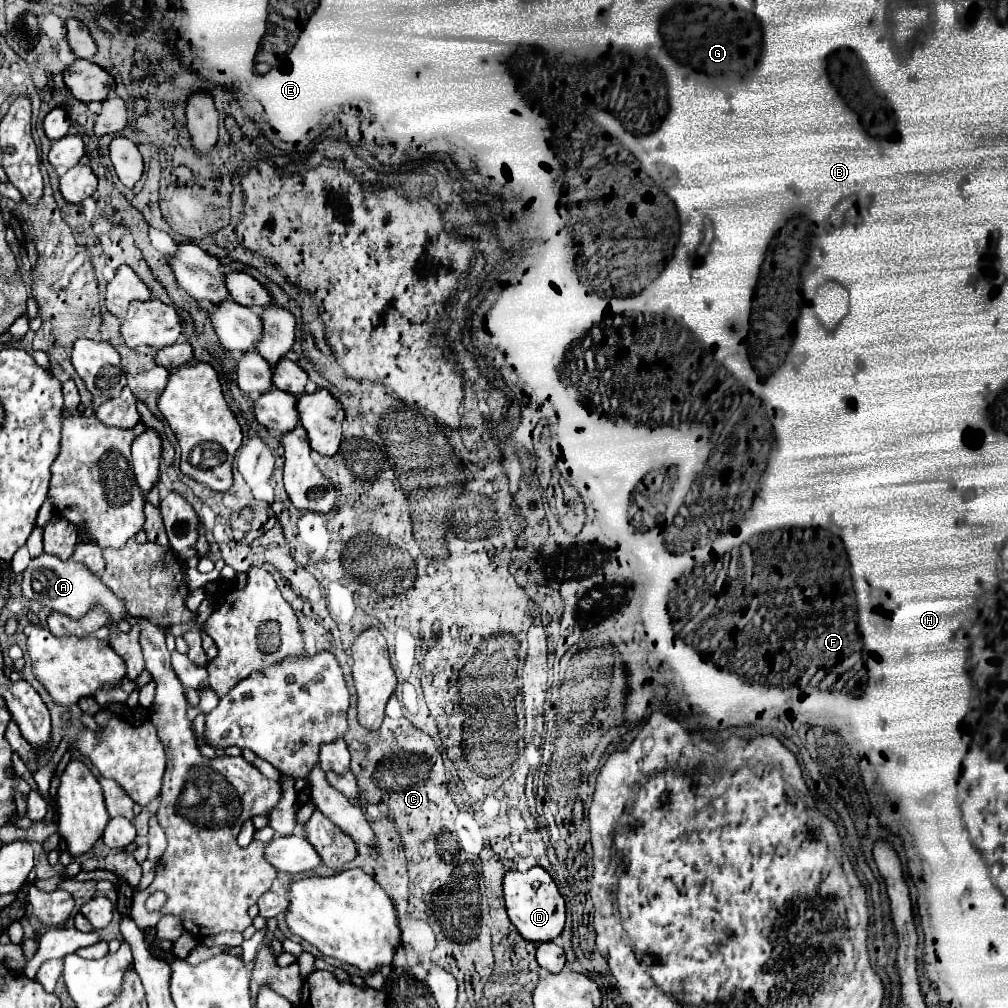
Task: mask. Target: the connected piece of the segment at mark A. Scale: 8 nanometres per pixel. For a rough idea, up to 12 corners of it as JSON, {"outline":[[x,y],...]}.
{"outline":[[30,560],[22,594],[80,620],[100,606],[106,628],[128,614],[82,562]]}

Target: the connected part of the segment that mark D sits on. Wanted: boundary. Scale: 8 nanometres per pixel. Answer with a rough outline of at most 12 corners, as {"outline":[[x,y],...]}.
{"outline":[[542,866],[504,876],[512,924],[540,944],[560,936],[564,898]]}

